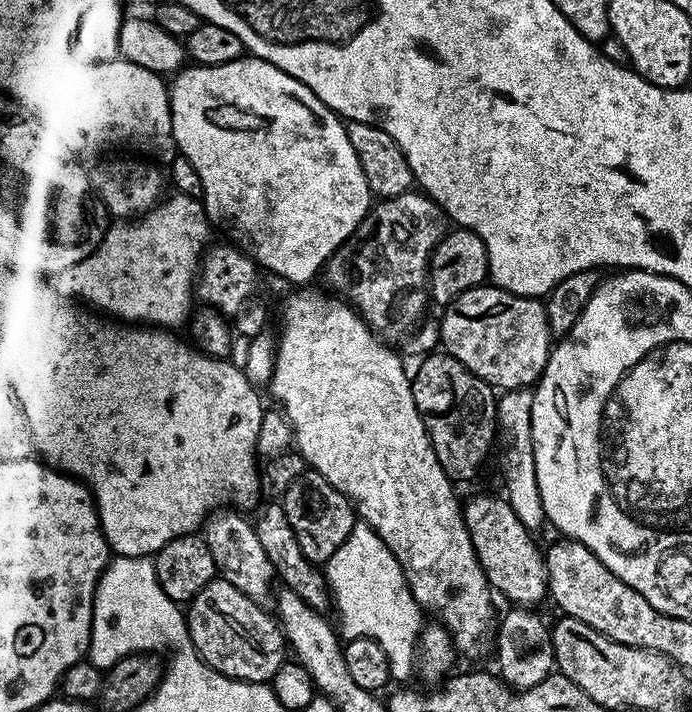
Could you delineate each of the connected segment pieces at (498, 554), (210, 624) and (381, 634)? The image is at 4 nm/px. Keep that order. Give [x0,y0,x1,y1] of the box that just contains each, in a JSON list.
[[462,496,548,606],[186,578,286,684],[326,522,422,682]]

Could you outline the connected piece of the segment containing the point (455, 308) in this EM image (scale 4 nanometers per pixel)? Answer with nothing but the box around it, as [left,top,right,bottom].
[438,286,554,390]

